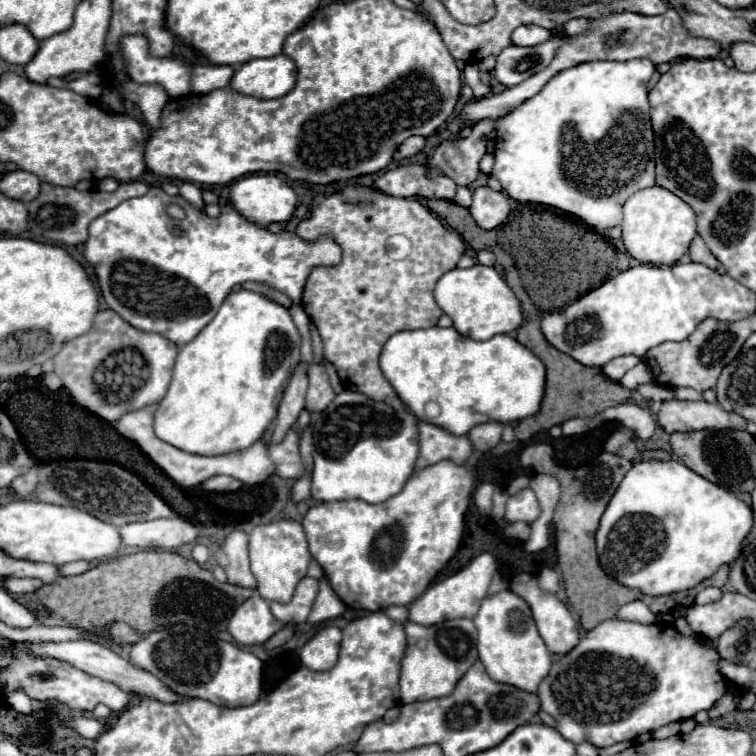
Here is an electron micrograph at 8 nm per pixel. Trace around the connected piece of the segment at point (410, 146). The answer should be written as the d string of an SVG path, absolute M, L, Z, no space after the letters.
M409 136L403 144L399 144L399 148L395 150L395 156L393 156L393 158L395 158L397 162L401 162L401 160L417 154L417 152L423 148L423 144L425 144L425 138L423 138L423 136Z

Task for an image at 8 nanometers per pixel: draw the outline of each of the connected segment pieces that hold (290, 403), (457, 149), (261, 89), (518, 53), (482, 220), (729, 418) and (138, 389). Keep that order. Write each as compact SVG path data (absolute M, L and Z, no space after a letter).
M301 362L291 376L291 382L283 394L279 404L279 412L271 430L271 442L281 442L285 432L295 426L299 412L305 408L305 394L307 394L307 364Z
M481 120L473 126L473 132L461 140L445 140L435 148L429 162L431 168L439 168L445 176L453 178L455 184L467 186L479 174L479 160L485 154L487 134L495 128L497 120Z
M271 56L271 58L255 58L245 62L233 76L231 88L249 94L255 98L281 98L285 96L297 80L295 62L285 56Z
M553 34L551 40L529 48L511 44L497 56L493 74L505 88L513 88L519 82L531 78L535 72L547 68L547 64L551 64L555 58L555 48L559 48L559 44L563 44L563 36L559 34Z
M479 186L473 192L473 204L469 212L479 228L493 230L503 224L511 212L509 196L505 192L495 192L489 186Z
M667 400L663 402L657 424L665 432L693 432L703 428L715 428L715 430L745 430L747 420L735 412L725 412L719 404L711 404L705 400L699 402L687 402L687 400Z
M101 310L95 316L93 328L69 340L53 358L55 374L61 376L63 386L75 402L107 422L115 422L127 412L159 402L171 382L171 370L179 346L161 334L141 332L127 324L117 312Z

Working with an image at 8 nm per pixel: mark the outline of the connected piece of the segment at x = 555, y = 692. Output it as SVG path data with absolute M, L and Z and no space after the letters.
M611 618L601 622L599 626L595 626L593 630L589 630L581 642L565 656L561 656L561 660L557 660L551 666L551 672L547 674L547 678L539 684L537 696L541 700L541 710L545 710L547 714L551 714L557 720L557 730L571 742L581 744L581 742L591 742L597 748L603 746L611 746L617 742L625 742L625 740L633 740L645 732L653 732L665 724L671 722L681 722L687 718L693 718L697 712L701 710L711 710L715 706L715 700L721 700L727 692L731 692L731 688L735 688L735 692L739 692L739 696L743 696L747 692L747 688L739 688L735 684L731 684L719 670L719 662L721 656L717 652L717 648L711 644L711 640L703 638L703 636L683 636L673 624L639 624L639 622L627 622L627 620L619 620L619 618Z

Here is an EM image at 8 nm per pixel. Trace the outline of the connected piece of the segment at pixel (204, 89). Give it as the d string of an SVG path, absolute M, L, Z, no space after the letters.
M205 64L205 66L197 66L193 70L193 92L195 94L207 94L219 88L229 86L229 80L233 76L233 68L231 66L213 66L213 64Z

